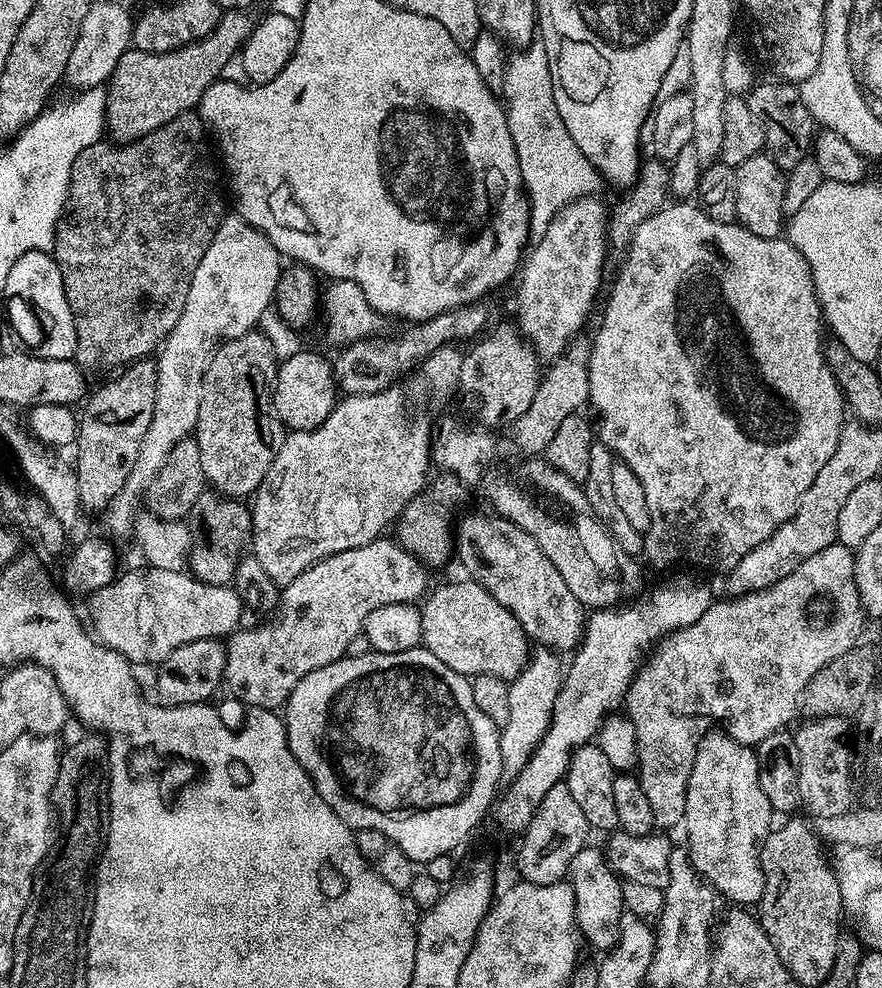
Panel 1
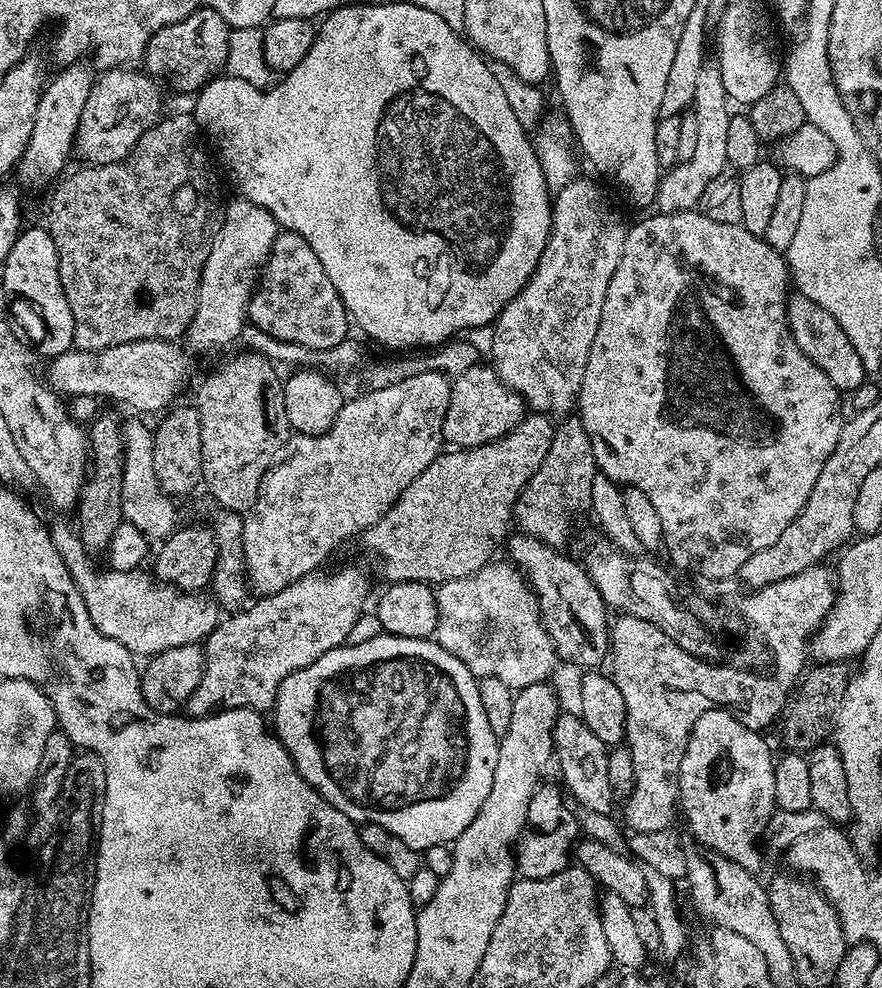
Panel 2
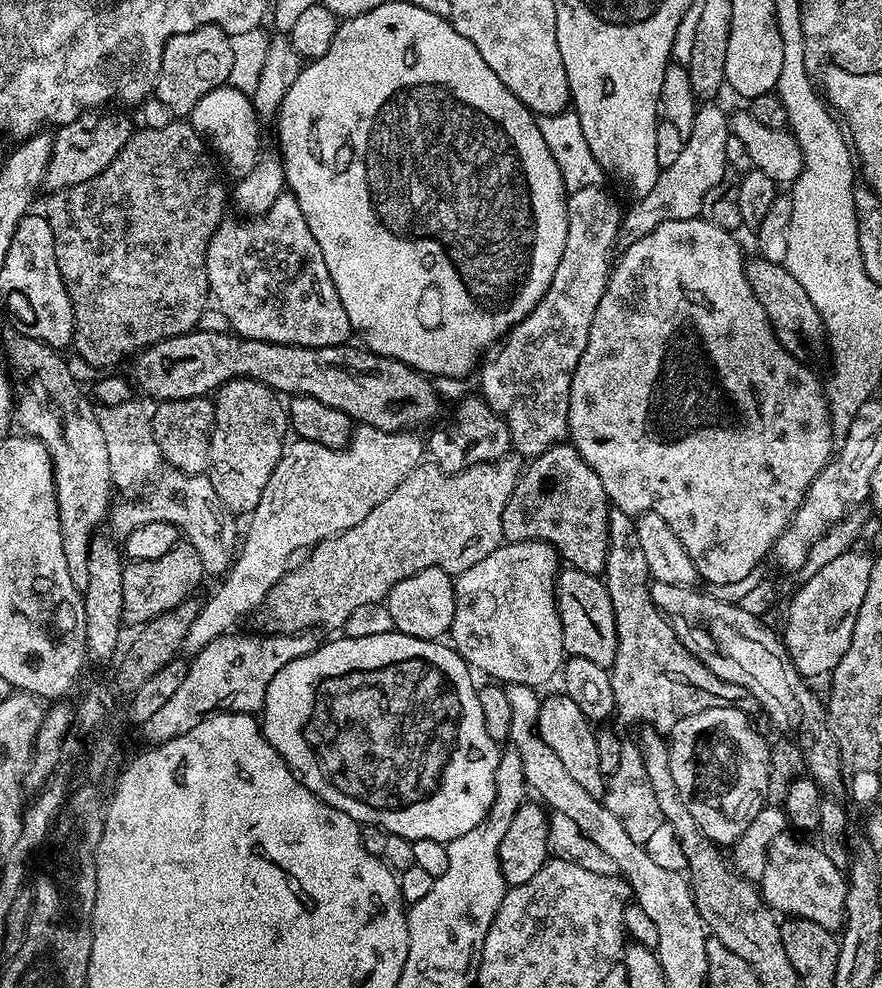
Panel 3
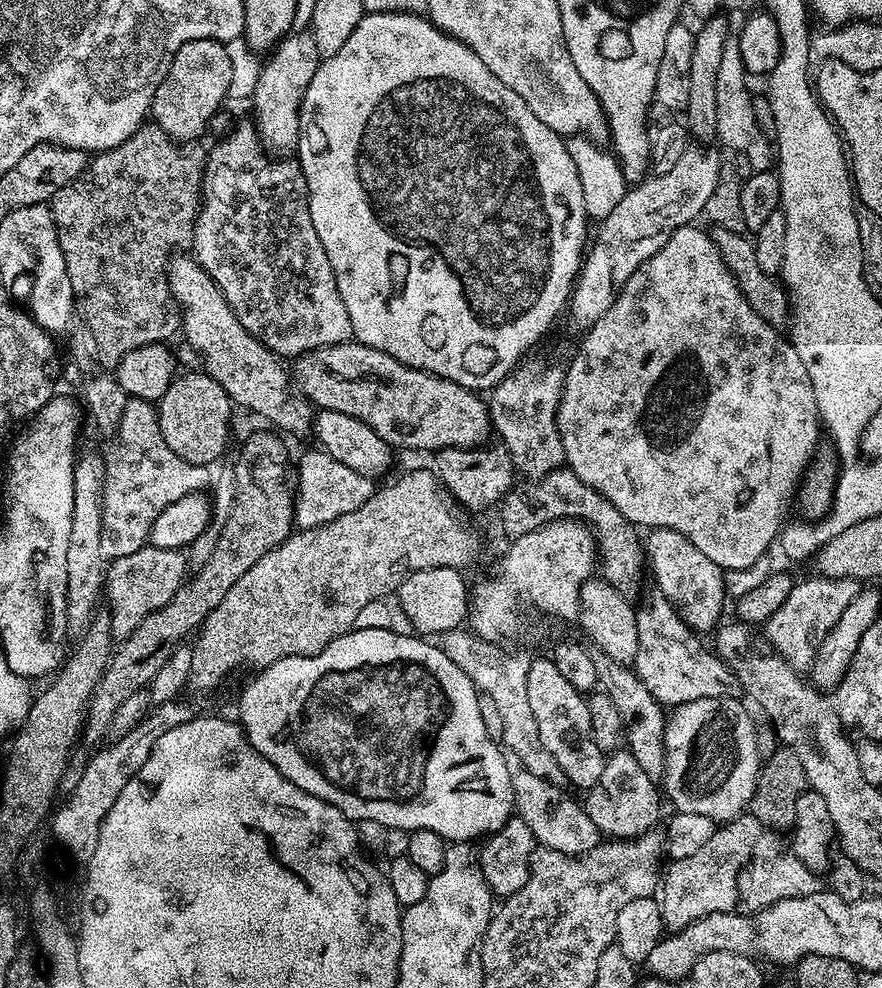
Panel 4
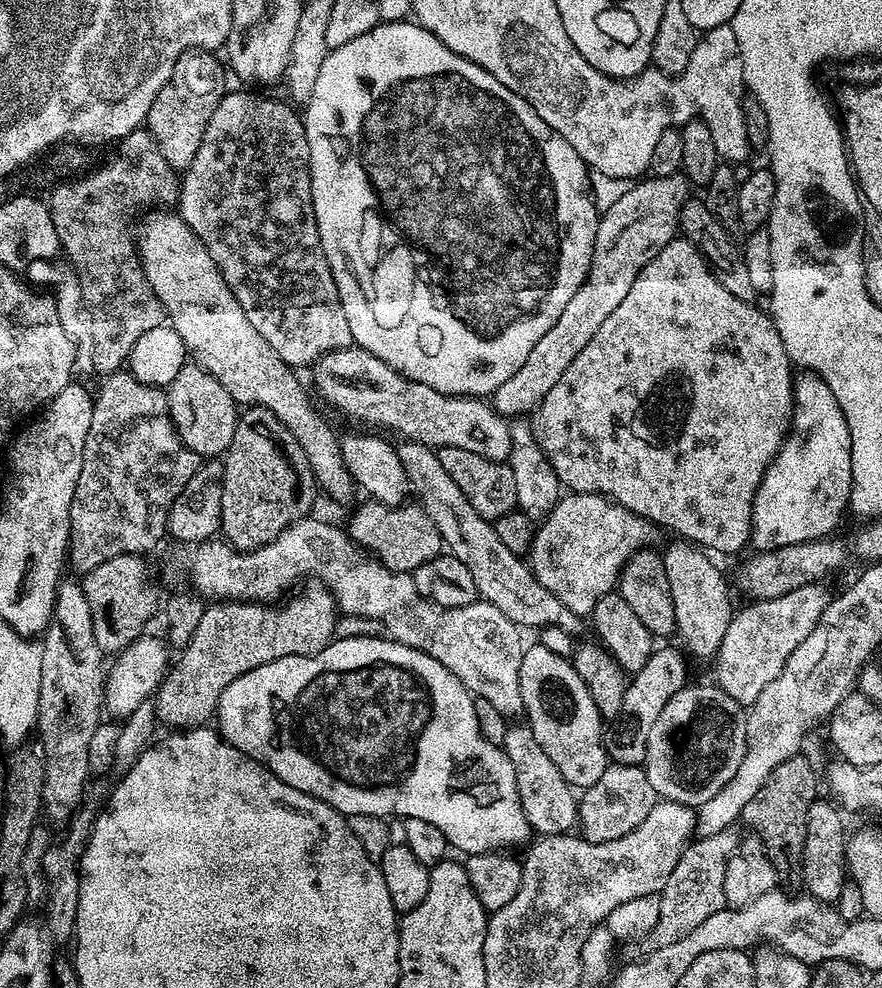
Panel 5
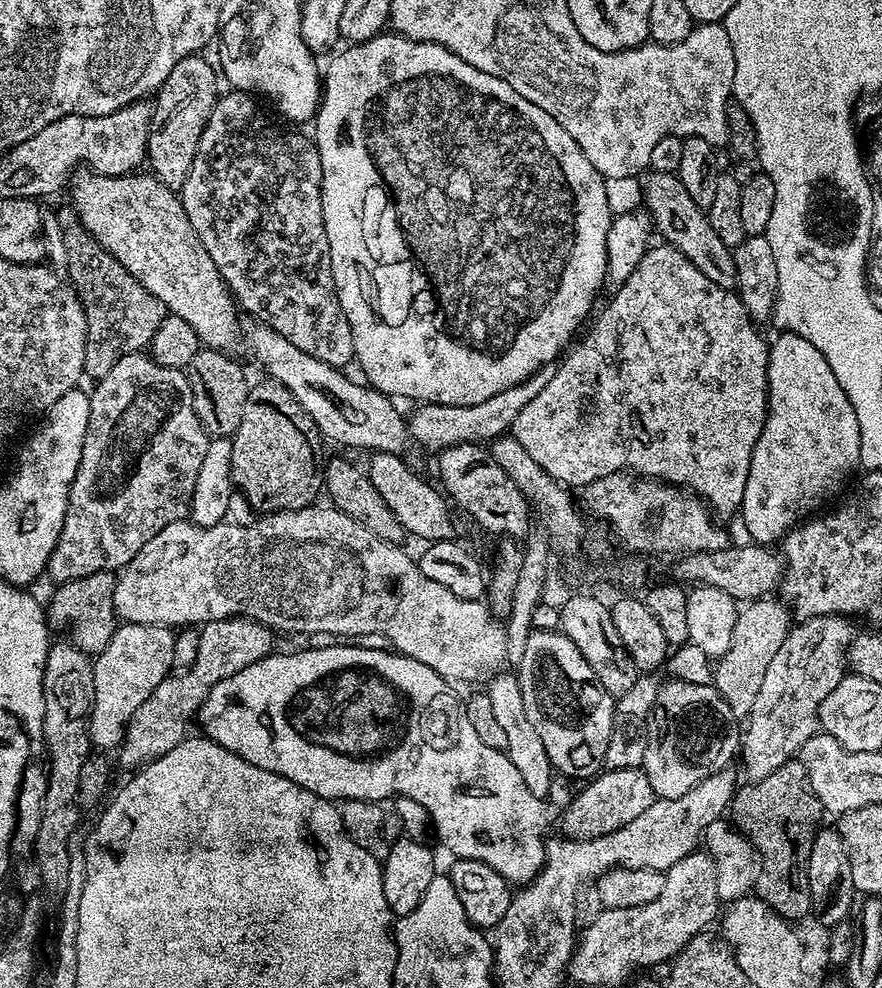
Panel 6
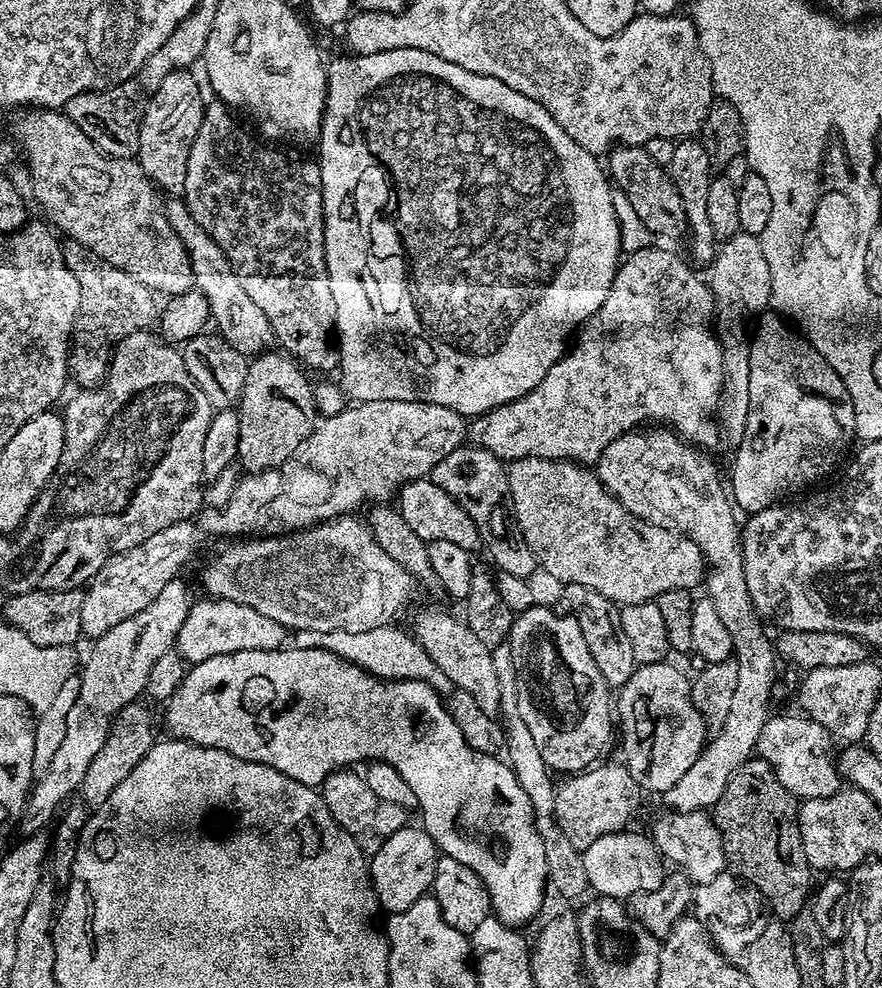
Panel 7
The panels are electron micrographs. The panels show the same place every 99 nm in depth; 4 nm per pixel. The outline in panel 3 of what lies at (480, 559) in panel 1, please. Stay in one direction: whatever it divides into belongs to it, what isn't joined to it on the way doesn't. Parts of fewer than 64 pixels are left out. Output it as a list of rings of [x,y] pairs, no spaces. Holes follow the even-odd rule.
[[[571,566],[565,567],[556,578],[556,608],[560,612],[565,653],[569,657],[590,659],[602,668],[611,669],[616,657],[616,623],[614,606],[603,579]]]

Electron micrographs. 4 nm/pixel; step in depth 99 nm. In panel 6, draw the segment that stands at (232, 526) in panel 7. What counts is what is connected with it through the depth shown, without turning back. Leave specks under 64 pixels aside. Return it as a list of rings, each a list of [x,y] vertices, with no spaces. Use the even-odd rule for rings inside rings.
[[[551,367],[540,368],[529,380],[515,384],[510,390],[502,390],[502,394],[494,394],[494,398],[486,398],[486,402],[478,402],[474,406],[446,406],[445,404],[426,404],[417,407],[417,412],[408,420],[408,430],[413,441],[416,440],[433,454],[439,454],[445,448],[453,448],[459,444],[479,444],[491,442],[498,436],[505,435],[511,429],[514,418],[528,403],[538,398],[553,374]]]

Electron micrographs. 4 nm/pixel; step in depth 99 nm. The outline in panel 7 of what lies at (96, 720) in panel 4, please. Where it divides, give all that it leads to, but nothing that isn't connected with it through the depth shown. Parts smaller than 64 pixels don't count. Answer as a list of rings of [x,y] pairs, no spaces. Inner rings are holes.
[[[280,350],[257,357],[249,363],[244,395],[238,400],[241,422],[238,460],[248,467],[249,473],[283,469],[293,459],[291,456],[296,451],[299,453],[316,431],[316,394],[314,384],[308,381],[307,375],[309,373],[293,357]]]

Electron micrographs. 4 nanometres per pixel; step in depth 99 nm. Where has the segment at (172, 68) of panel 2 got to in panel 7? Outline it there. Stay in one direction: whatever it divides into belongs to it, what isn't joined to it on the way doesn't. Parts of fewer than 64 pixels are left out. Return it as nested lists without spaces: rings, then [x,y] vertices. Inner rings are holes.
[[[188,70],[170,74],[170,78],[166,78],[153,94],[152,101],[144,111],[144,122],[140,125],[138,163],[152,183],[161,190],[183,189],[187,182],[190,150],[204,121],[206,99],[200,93],[200,84],[192,74]]]

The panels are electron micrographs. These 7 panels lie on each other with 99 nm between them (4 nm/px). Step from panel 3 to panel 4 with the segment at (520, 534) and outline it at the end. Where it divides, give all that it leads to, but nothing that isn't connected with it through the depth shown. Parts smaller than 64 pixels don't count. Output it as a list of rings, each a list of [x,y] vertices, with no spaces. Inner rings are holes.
[[[567,466],[522,483],[513,486],[498,505],[500,528],[508,538],[530,534],[551,520],[583,520],[596,539],[599,575],[619,592],[631,593],[631,588],[636,584],[636,572],[643,573],[646,568],[642,536],[639,536],[641,533],[634,525],[622,514],[618,514],[618,510],[614,510],[614,506],[602,498],[598,490],[586,486]]]

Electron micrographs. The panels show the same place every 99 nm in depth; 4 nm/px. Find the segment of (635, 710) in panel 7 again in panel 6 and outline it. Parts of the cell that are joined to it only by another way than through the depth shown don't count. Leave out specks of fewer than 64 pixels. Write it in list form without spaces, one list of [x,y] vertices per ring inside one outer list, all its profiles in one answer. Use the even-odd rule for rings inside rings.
[[[675,678],[669,681],[668,685],[665,683],[659,689],[655,708],[651,711],[648,745],[642,765],[646,778],[650,778],[653,793],[662,800],[682,798],[706,778],[725,771],[731,765],[728,763],[737,759],[742,743],[742,728],[739,723],[736,725],[733,705],[720,696],[717,688],[712,684],[691,685]]]

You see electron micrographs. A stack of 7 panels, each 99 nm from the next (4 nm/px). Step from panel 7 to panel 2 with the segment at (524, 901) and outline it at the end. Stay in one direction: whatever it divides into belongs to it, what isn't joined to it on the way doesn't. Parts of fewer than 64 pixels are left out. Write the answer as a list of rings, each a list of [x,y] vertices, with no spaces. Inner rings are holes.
[[[383,634],[358,645],[345,642],[339,648],[322,654],[318,662],[290,674],[290,678],[286,678],[282,686],[278,686],[274,715],[274,731],[277,738],[284,743],[284,748],[304,781],[321,798],[330,802],[330,806],[342,810],[342,814],[349,816],[357,825],[376,823],[384,827],[392,837],[401,839],[407,846],[417,850],[425,850],[439,844],[451,845],[460,837],[462,830],[466,830],[466,826],[474,822],[474,818],[482,810],[482,802],[486,802],[486,794],[490,794],[490,786],[494,786],[498,738],[490,730],[490,722],[486,722],[482,698],[478,698],[477,677],[473,676],[459,658],[447,652],[432,638],[419,640]]]

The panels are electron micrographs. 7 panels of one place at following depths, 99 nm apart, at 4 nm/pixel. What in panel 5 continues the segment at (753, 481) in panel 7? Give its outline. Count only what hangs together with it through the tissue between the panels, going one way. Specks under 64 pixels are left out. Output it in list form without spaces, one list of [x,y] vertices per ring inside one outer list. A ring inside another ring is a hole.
[[[809,371],[800,375],[792,385],[792,427],[754,496],[750,544],[757,553],[831,537],[849,511],[852,459],[846,414],[821,376]]]

